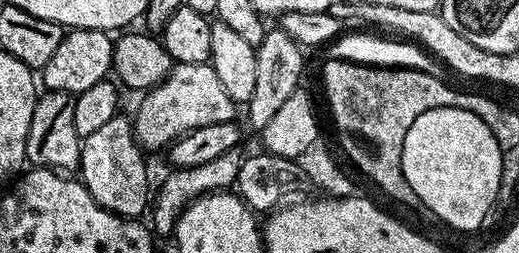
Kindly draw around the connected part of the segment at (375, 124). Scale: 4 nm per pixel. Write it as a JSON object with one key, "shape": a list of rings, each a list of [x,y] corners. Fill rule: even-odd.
{"shape":[[[324,60],[325,68],[321,71],[321,83],[325,86],[325,99],[329,102],[329,111],[333,114],[333,123],[341,134],[341,147],[349,154],[349,159],[382,191],[390,195],[397,203],[406,203],[409,207],[418,206],[415,189],[407,185],[407,177],[403,177],[401,162],[403,161],[403,141],[407,137],[407,129],[422,113],[440,107],[458,107],[475,114],[487,111],[489,100],[483,101],[483,93],[477,91],[460,91],[452,87],[444,78],[433,77],[430,73],[417,71],[407,67],[377,67],[351,60]]]}

